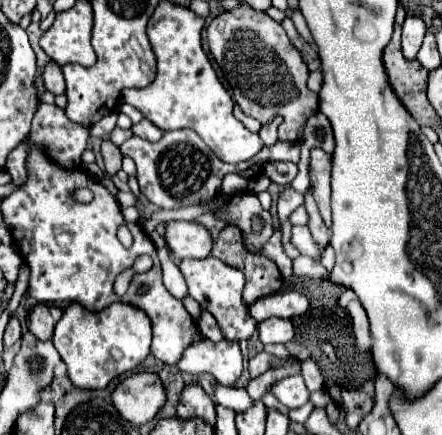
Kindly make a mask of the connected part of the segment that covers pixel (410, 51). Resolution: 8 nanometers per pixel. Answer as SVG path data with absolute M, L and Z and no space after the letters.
M408 16L402 26L402 52L406 54L408 60L414 60L420 46L422 38L426 34L426 26L420 16Z

